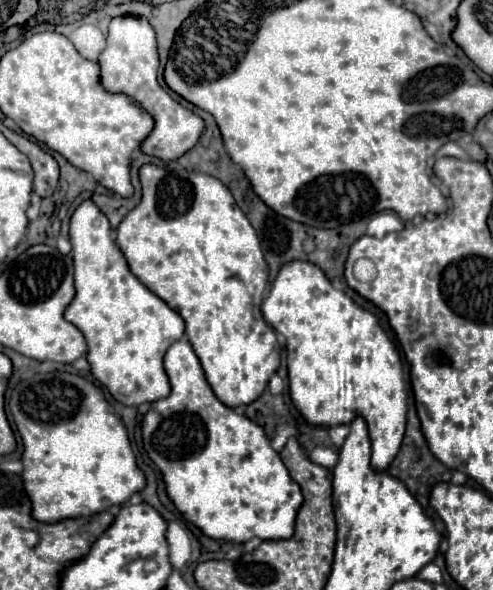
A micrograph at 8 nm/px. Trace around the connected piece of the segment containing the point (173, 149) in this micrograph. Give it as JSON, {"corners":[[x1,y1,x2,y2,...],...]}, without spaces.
{"corners":[[117,16,109,22,107,46,99,56,101,66,101,82,109,92,123,92,129,94,137,104,141,104,155,120,153,132,141,144,141,150,149,156,157,156,165,162,181,158,187,150,191,150,203,128,205,122,177,100,159,84,157,70,159,70,159,52,157,52,157,36,153,26,147,18,137,16]]}

